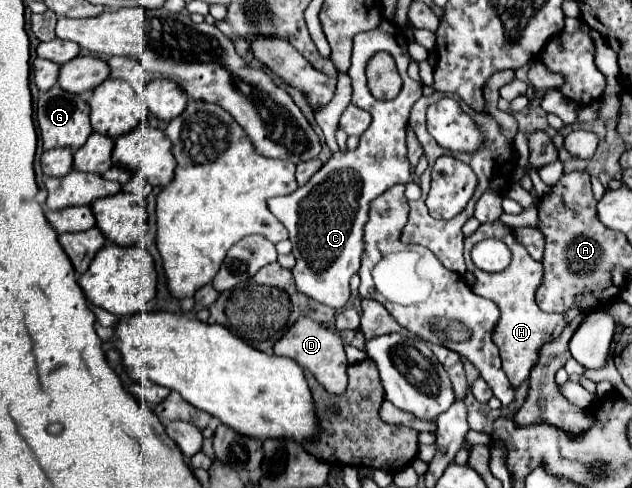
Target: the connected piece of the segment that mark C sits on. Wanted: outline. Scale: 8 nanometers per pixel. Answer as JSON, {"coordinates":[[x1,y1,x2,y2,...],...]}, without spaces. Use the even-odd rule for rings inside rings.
{"coordinates":[[381,21,377,29,357,33,353,37,353,57,349,67,349,77,353,85,351,103,369,111,373,121,365,135,359,139,355,151,337,151,331,159,295,193,273,197,267,201,269,211,287,227,289,239,293,243,293,255,297,265,293,267,293,277,297,289,319,303,333,309,343,309,349,301,349,279,359,271,359,261,363,253,363,227,369,217,369,203,385,193,397,183,411,181,411,165,405,147,405,129,413,103,421,97,421,83,407,75,407,65,411,57,407,53,407,37,399,25,391,21],[377,51,387,51,393,55,399,75,403,79,403,89,397,99,377,101,365,83,365,57,373,57]]}

